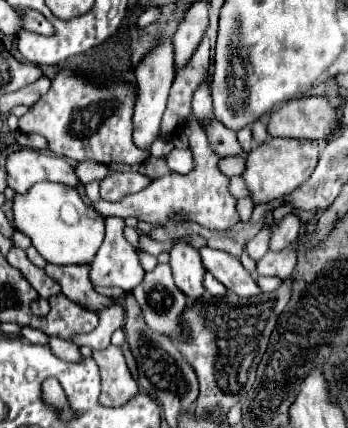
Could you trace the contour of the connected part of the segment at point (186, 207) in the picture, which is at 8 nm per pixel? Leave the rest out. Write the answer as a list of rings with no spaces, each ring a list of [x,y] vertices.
[[[195,120],[185,124],[185,134],[189,138],[189,150],[193,152],[193,158],[195,158],[195,170],[191,170],[189,174],[167,174],[163,178],[153,180],[145,190],[131,194],[119,202],[99,200],[95,208],[103,216],[119,216],[119,218],[133,216],[153,226],[155,224],[163,226],[167,222],[197,222],[209,230],[227,230],[235,226],[239,222],[239,214],[235,210],[233,196],[229,194],[229,188],[227,188],[229,178],[217,170],[219,156],[211,152],[207,136]]]

